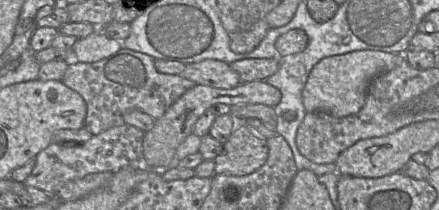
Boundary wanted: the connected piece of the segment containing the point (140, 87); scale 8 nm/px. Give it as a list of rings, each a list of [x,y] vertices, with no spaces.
[[[121,48],[116,53],[95,63],[69,64],[61,82],[83,98],[87,107],[84,128],[93,136],[125,124],[124,115],[131,110],[139,109],[157,120],[179,97],[196,85],[180,75],[159,72],[155,67],[155,59],[147,54],[126,48]]]

